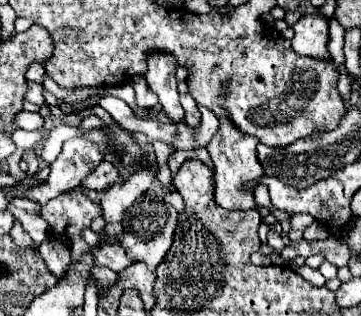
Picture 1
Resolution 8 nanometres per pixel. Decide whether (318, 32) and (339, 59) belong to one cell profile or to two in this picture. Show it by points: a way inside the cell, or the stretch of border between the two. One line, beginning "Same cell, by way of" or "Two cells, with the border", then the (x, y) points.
Two cells, with the border (328, 20), (328, 50), (331, 54), (331, 57), (333, 58), (332, 61)

